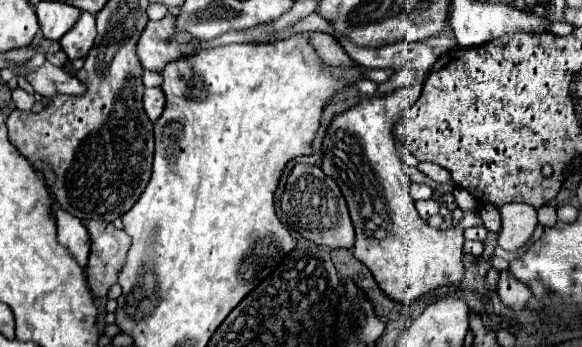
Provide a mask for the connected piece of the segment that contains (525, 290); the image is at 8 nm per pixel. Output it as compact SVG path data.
M504 270L504 272L500 272L496 294L504 306L508 306L512 310L524 310L528 298L532 296L532 290L524 282L514 280L514 276L508 270Z

